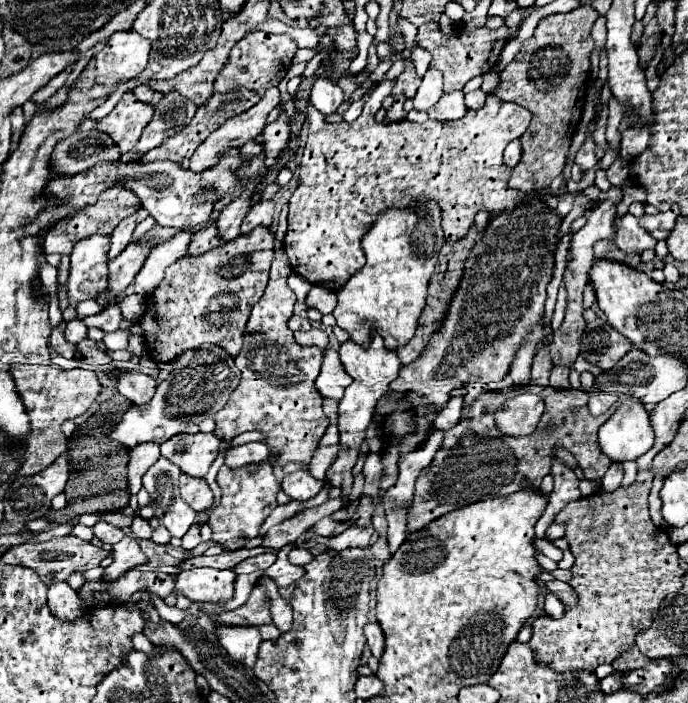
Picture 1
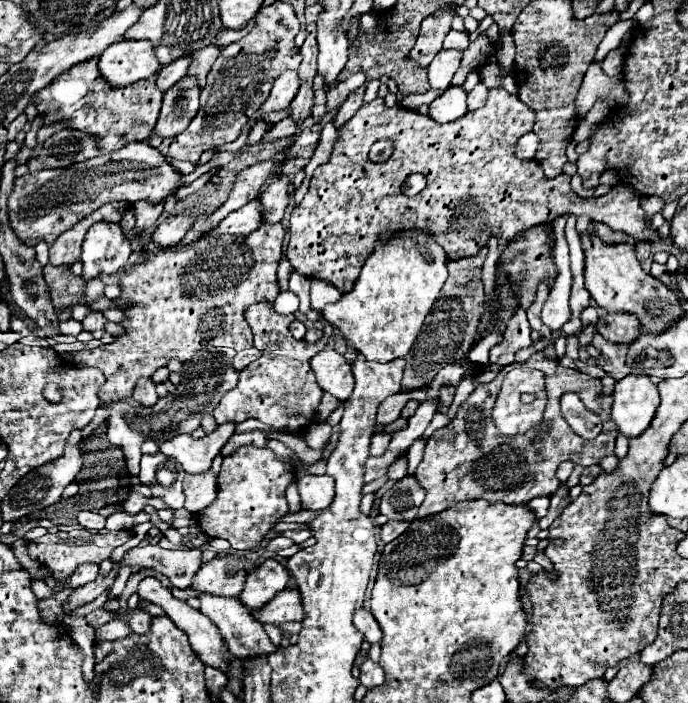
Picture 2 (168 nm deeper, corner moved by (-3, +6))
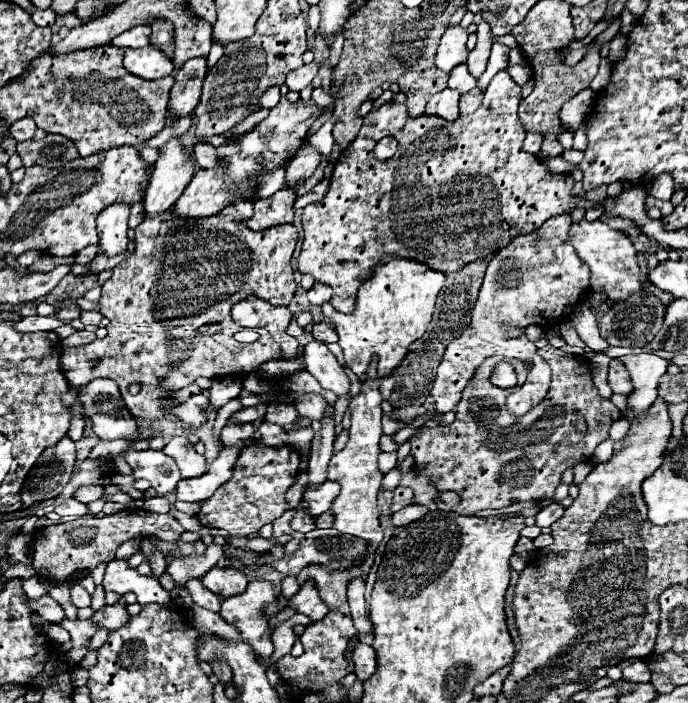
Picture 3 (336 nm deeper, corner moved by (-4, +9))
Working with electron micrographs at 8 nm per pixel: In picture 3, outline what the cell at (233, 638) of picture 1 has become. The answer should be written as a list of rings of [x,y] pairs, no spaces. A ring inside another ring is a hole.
[[[191,578],[191,582],[185,582],[185,588],[189,590],[189,594],[191,594],[191,598],[193,598],[193,602],[195,602],[197,606],[203,606],[203,608],[207,608],[207,610],[219,612],[223,598],[217,596],[217,594],[213,594],[211,590],[207,590],[207,588],[201,584],[199,578]]]

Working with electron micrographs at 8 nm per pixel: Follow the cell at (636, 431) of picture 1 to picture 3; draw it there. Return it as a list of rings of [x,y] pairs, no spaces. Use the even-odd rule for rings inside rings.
[[[639,352],[617,358],[625,364],[635,392],[627,396],[631,410],[625,414],[625,420],[633,422],[641,412],[647,412],[651,404],[657,400],[657,386],[659,378],[667,372],[667,362],[653,352]]]

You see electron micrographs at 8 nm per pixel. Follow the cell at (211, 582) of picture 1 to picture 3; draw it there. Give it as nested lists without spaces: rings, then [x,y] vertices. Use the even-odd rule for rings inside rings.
[[[213,568],[203,578],[203,584],[221,598],[243,594],[247,590],[247,576],[237,568]]]

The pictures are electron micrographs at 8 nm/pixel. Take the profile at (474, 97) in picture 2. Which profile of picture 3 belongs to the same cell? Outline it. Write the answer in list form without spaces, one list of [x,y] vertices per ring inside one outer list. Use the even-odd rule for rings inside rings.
[[[473,88],[473,90],[467,92],[467,94],[463,94],[461,100],[459,100],[459,110],[461,110],[461,114],[473,114],[473,112],[481,106],[481,100],[483,100],[483,94],[481,94],[477,88]]]

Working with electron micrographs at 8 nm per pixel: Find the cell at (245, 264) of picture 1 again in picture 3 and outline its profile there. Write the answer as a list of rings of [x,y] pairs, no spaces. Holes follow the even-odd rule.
[[[171,212],[145,216],[145,220],[135,228],[131,256],[117,264],[111,280],[103,284],[99,310],[103,316],[109,316],[111,320],[107,324],[107,336],[87,346],[63,348],[61,370],[65,378],[71,382],[73,388],[81,388],[89,384],[93,378],[111,378],[117,382],[125,406],[133,418],[157,420],[167,414],[163,402],[179,404],[173,400],[173,394],[193,384],[199,376],[245,376],[255,372],[263,362],[281,358],[279,344],[265,329],[262,329],[265,333],[260,334],[259,340],[251,344],[239,344],[233,338],[233,334],[227,334],[223,330],[239,332],[239,326],[231,320],[231,306],[251,294],[271,302],[273,306],[289,306],[297,290],[291,268],[291,256],[297,240],[299,234],[293,224],[281,224],[263,232],[253,232],[245,226],[245,222],[219,216],[199,220],[179,218]],[[131,258],[133,266],[129,266],[129,270],[133,270],[133,276],[131,272],[127,276],[127,262]],[[159,380],[167,382],[167,390],[161,388]],[[131,384],[141,386],[139,394],[129,392]]]

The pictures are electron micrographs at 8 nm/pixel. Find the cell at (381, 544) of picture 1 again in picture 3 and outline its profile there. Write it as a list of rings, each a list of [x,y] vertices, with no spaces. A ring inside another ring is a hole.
[[[411,504],[411,506],[405,506],[405,508],[401,508],[399,512],[395,512],[393,514],[393,526],[407,526],[409,522],[413,522],[413,520],[419,520],[421,516],[425,516],[429,510],[427,510],[427,506],[419,506],[419,504]]]

